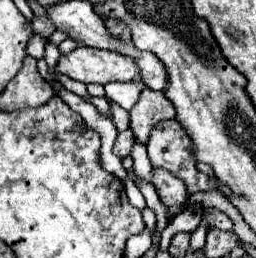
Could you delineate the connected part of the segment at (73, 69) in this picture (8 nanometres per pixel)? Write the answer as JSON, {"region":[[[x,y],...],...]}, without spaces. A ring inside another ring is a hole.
{"region":[[[77,47],[67,57],[59,57],[57,71],[77,79],[81,83],[111,83],[111,81],[135,81],[139,79],[137,59],[103,49]]]}

